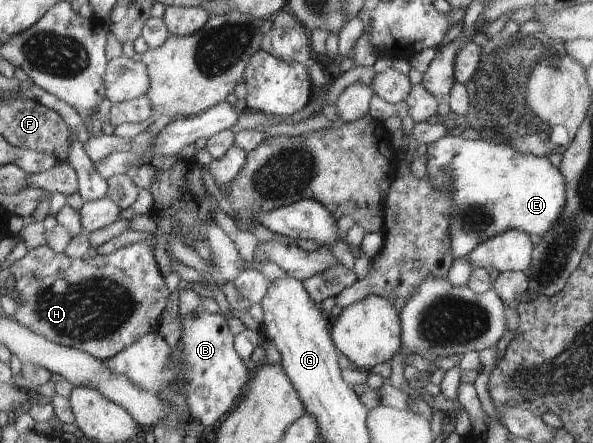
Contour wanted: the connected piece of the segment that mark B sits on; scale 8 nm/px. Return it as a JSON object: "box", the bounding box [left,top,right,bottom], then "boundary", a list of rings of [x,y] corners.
{"box":[106,306,251,427],"boundary":[[[202,306],[202,309],[187,314],[182,320],[181,342],[177,346],[169,346],[167,342],[157,333],[151,332],[140,341],[136,341],[133,345],[127,346],[121,350],[114,358],[106,361],[107,366],[127,378],[127,380],[141,386],[143,390],[149,390],[155,394],[167,392],[167,390],[177,390],[181,388],[189,412],[192,418],[197,418],[204,427],[213,426],[216,422],[223,419],[225,414],[232,411],[235,407],[237,398],[243,394],[245,383],[250,381],[251,372],[247,370],[247,366],[243,364],[234,348],[234,336],[227,325],[227,318],[222,314],[213,314],[209,306]]]}

